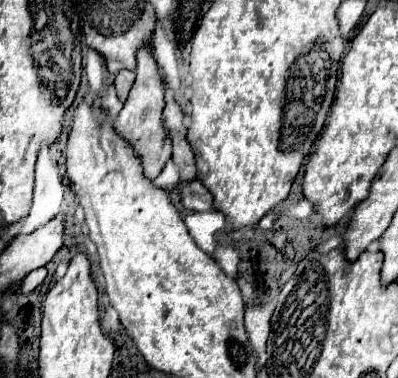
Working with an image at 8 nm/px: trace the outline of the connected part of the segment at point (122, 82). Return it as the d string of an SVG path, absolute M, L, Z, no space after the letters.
M120 71L116 75L116 81L114 81L114 87L116 87L116 95L118 99L124 103L132 85L134 85L134 79L136 79L136 73L134 71Z

